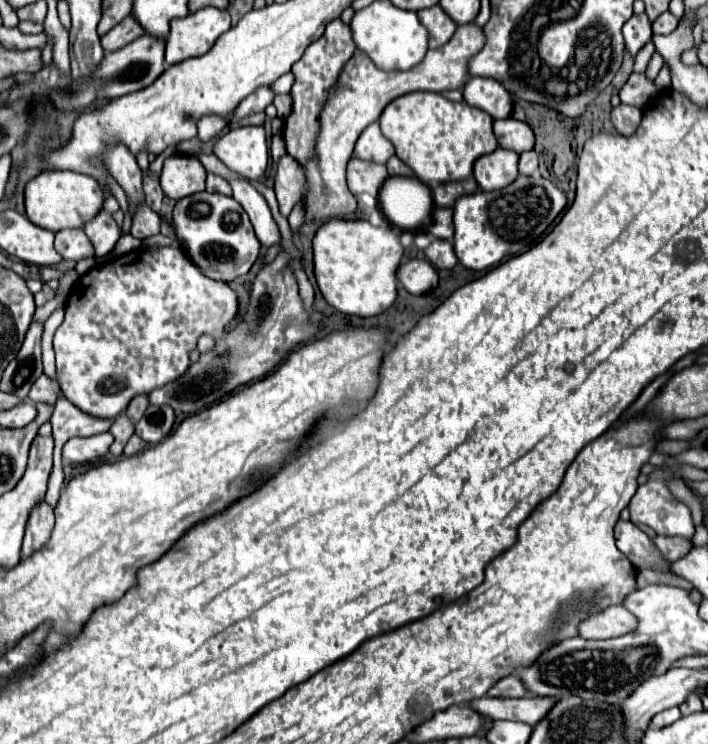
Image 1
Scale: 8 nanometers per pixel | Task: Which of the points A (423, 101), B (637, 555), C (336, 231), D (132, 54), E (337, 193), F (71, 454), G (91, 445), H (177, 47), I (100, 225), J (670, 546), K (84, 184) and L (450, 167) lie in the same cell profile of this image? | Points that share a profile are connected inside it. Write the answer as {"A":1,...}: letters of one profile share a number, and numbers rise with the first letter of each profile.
{"A":1,"B":2,"C":3,"D":4,"E":5,"F":6,"G":6,"H":7,"I":8,"J":9,"K":10,"L":1}

